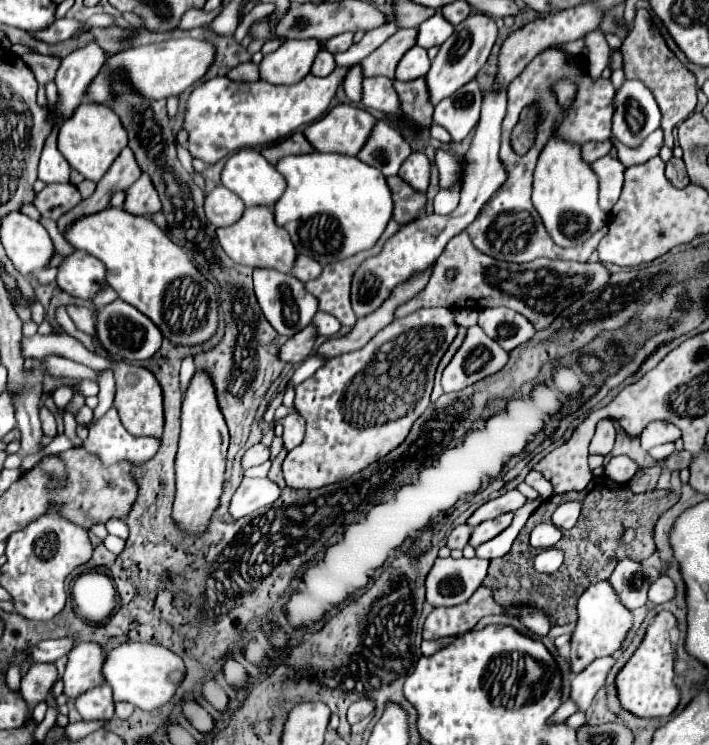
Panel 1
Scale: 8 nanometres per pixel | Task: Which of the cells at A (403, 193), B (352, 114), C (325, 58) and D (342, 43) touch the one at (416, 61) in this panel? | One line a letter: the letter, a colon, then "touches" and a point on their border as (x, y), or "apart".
A: apart
B: apart
C: apart
D: apart

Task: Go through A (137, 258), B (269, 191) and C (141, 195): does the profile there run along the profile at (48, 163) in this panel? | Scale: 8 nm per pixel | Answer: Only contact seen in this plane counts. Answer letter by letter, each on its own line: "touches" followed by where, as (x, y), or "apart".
A: apart
B: apart
C: apart

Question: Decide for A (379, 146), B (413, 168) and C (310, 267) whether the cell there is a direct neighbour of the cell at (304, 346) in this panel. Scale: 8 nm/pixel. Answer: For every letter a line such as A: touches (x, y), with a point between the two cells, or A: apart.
A: apart
B: apart
C: apart

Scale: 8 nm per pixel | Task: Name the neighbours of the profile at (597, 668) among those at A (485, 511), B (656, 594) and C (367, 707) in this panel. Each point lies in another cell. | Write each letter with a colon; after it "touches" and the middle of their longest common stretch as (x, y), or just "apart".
A: apart
B: apart
C: apart

